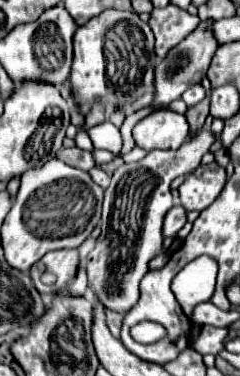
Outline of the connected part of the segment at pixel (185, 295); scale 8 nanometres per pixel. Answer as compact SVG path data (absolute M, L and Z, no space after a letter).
M198 257L190 261L174 279L172 279L172 293L176 295L178 303L182 305L188 319L192 319L192 311L198 303L204 303L214 293L218 265L212 257Z

